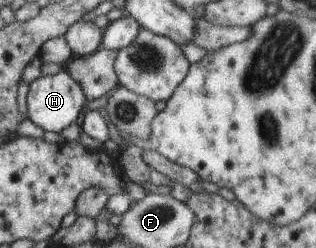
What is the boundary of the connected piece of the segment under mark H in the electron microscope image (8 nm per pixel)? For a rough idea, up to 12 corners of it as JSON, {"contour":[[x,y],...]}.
{"contour":[[63,68],[30,85],[30,119],[61,134],[78,122],[86,93]]}

